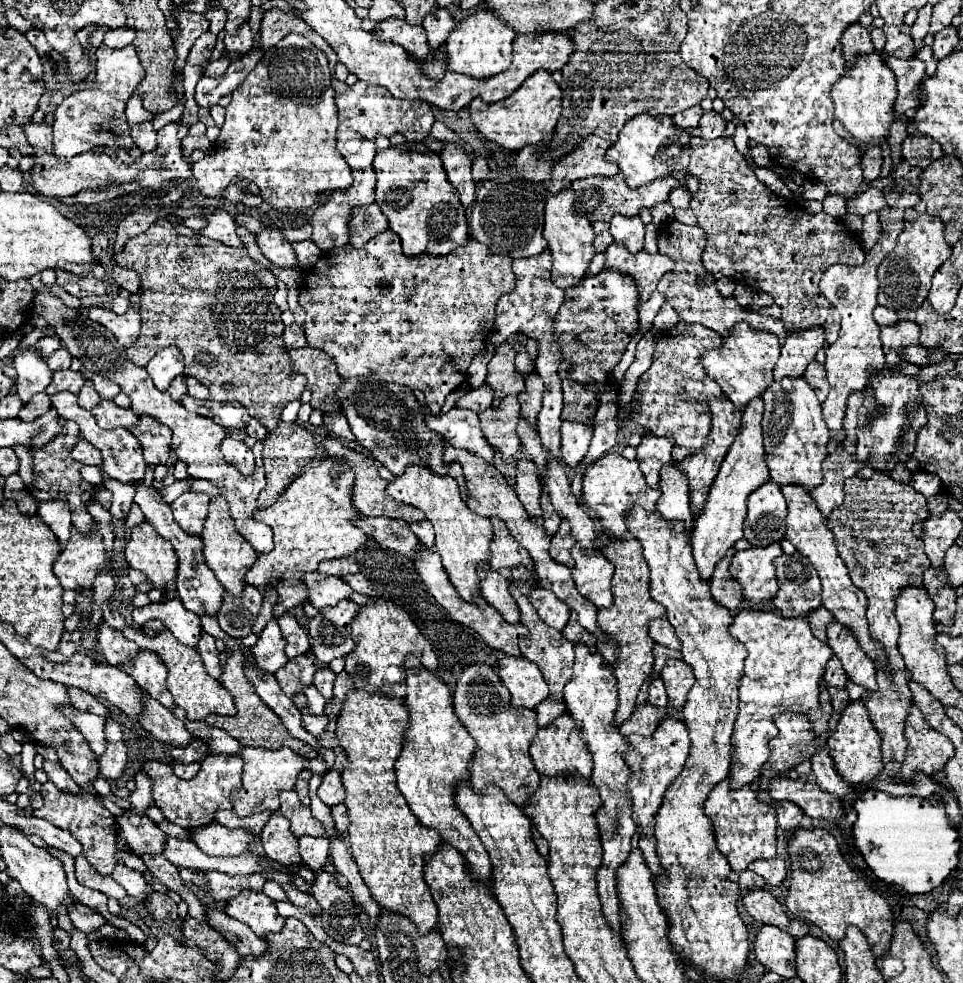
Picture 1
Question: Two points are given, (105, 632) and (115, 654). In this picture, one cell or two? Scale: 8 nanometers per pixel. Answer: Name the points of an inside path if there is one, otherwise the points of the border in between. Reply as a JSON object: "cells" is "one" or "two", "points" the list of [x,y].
{"cells":"one","points":[[112,655]]}

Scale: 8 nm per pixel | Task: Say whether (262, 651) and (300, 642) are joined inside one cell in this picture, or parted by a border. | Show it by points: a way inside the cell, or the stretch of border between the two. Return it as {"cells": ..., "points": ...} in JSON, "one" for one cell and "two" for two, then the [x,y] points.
{"cells":"two","points":[[277,620],[282,635],[285,639],[285,652],[289,659]]}

